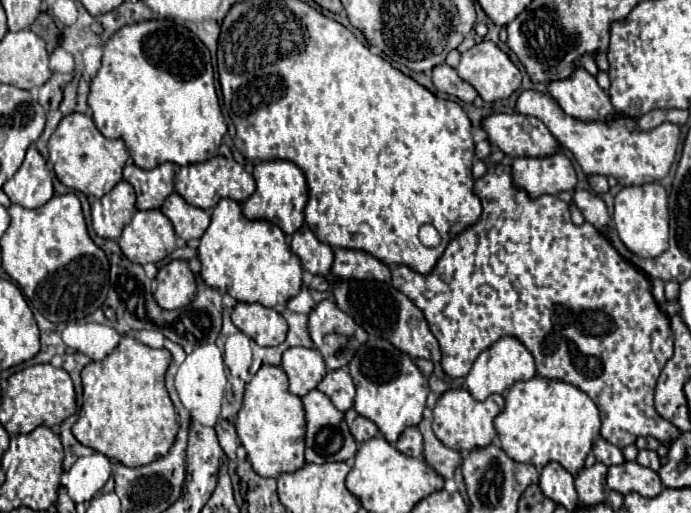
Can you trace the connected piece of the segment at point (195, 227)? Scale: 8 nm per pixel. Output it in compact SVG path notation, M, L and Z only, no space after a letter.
M172 193L160 207L160 211L172 221L180 239L200 239L210 225L210 215L194 205L188 205L178 193Z

